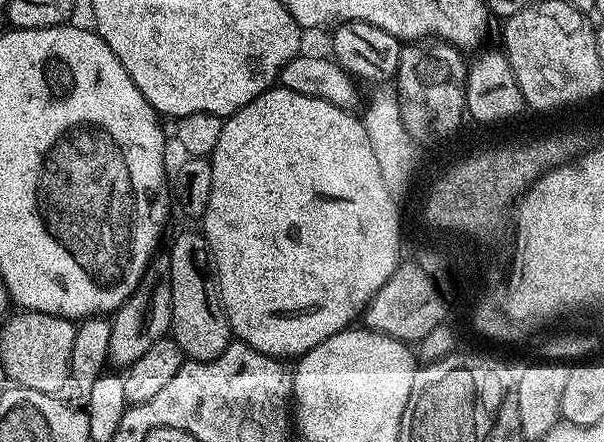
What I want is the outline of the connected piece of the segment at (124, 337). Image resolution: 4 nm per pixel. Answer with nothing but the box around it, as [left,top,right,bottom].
[109,256,172,367]

